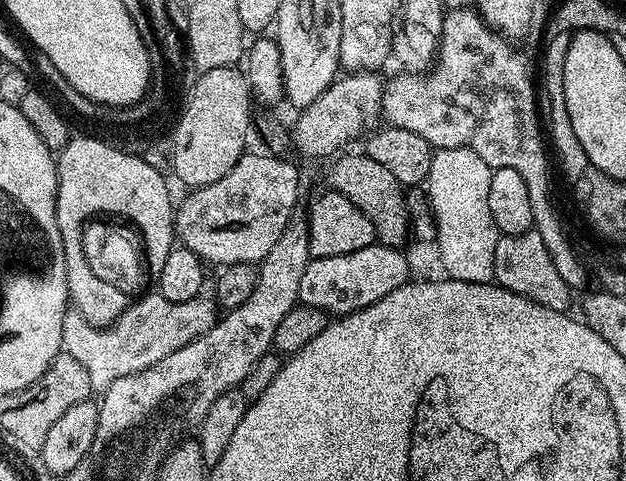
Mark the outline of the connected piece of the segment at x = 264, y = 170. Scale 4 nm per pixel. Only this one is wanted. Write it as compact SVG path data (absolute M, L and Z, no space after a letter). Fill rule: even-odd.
M245 154L218 182L195 189L184 201L179 201L174 212L174 232L181 245L187 246L209 265L256 264L270 254L274 242L278 242L282 230L290 222L292 213L297 211L296 199L300 196L300 172L288 160L276 156L251 156Z

